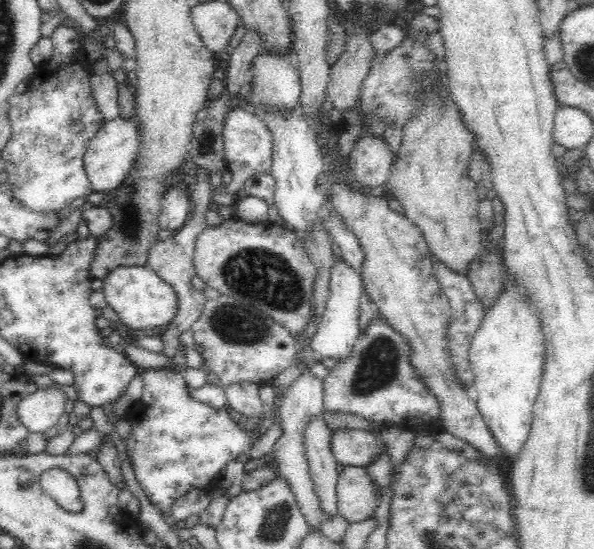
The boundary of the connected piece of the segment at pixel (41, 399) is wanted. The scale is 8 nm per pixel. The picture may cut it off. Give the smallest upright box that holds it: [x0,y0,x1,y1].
[17,386,66,433]

